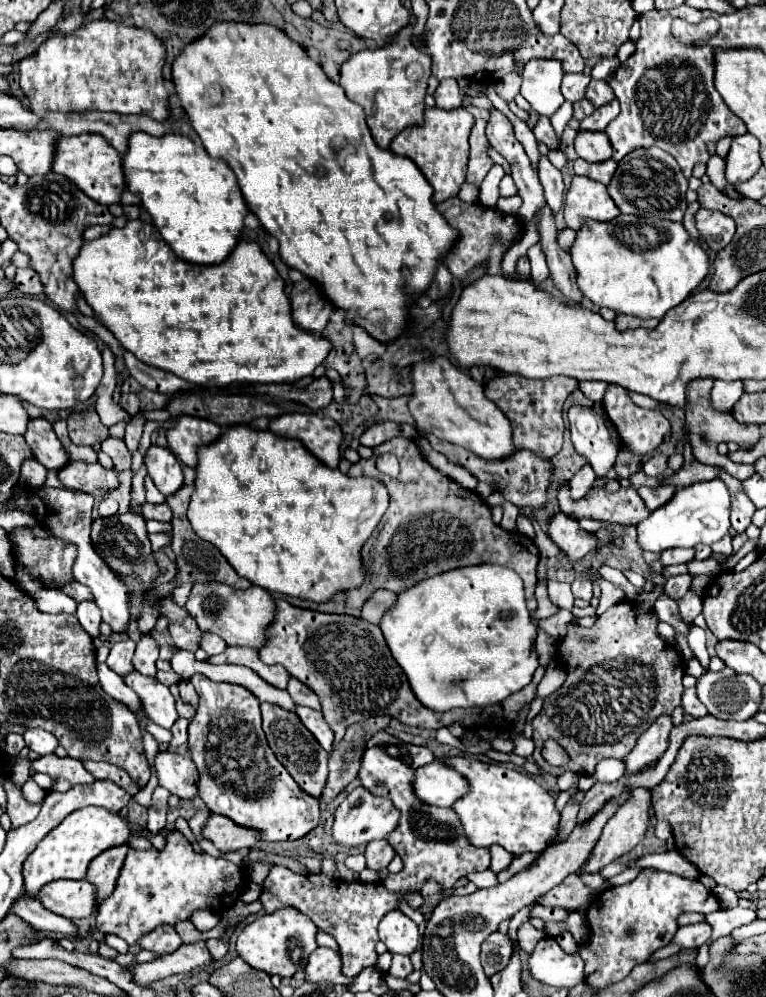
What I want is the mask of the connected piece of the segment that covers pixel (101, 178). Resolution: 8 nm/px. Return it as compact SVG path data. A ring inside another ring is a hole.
M77 135L77 137L59 137L55 141L55 155L51 169L69 177L87 197L99 201L101 205L119 203L121 191L125 189L121 173L121 155L101 137L101 135Z

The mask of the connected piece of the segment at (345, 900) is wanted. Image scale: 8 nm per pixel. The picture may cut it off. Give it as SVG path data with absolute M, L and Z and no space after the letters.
M275 865L269 873L269 877L263 883L263 891L259 895L259 901L263 905L265 913L273 913L275 909L281 909L285 905L297 907L301 913L305 913L321 931L335 937L339 943L341 959L343 959L343 975L355 977L361 973L361 969L369 967L377 959L377 925L381 917L397 909L397 901L401 897L389 893L381 883L345 883L337 877L325 877L319 875L297 875L287 867Z

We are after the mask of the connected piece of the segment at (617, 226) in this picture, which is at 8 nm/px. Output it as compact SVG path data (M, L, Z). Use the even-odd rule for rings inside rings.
M619 215L613 221L587 221L575 233L577 237L569 249L569 255L577 271L577 285L581 287L581 293L597 307L609 307L617 315L625 313L641 319L661 319L669 309L677 307L709 271L709 257L701 243L693 241L683 225L675 221Z

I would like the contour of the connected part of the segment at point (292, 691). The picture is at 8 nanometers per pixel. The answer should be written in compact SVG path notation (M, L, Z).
M289 677L287 691L289 691L289 695L293 697L293 701L295 701L297 705L307 705L307 707L319 709L319 699L317 699L317 695L315 695L307 685L303 685L301 681L297 681L295 677Z

